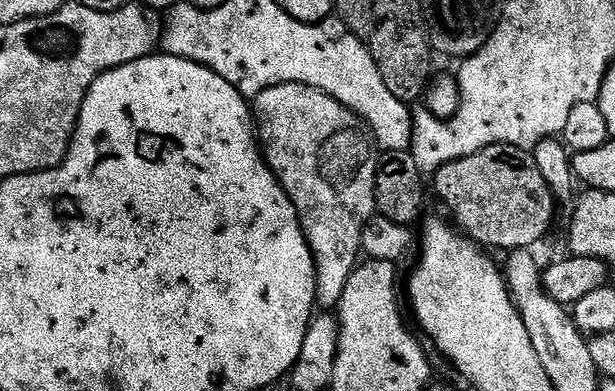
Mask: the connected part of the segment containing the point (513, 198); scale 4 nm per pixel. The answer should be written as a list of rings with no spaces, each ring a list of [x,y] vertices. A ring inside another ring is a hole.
[[[495,142],[440,167],[434,175],[436,194],[448,205],[460,227],[481,247],[497,246],[503,252],[536,248],[556,218],[558,199],[542,178],[529,151]]]

